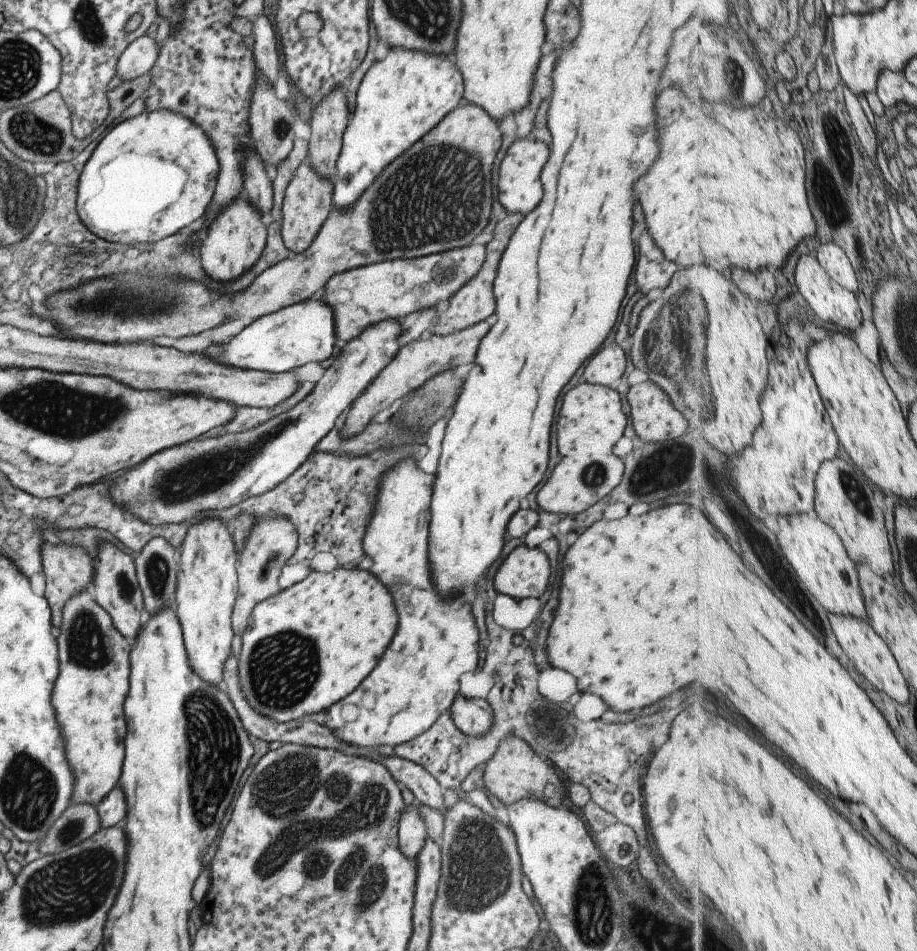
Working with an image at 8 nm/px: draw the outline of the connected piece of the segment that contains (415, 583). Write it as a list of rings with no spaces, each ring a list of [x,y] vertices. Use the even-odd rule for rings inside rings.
[[[411,458],[399,460],[399,464],[385,472],[377,486],[377,500],[365,534],[361,540],[365,557],[373,562],[369,572],[389,588],[393,604],[397,608],[397,632],[389,648],[381,654],[373,672],[361,680],[361,684],[342,700],[325,710],[323,726],[333,732],[339,744],[349,744],[349,748],[375,748],[389,745],[391,748],[413,740],[415,736],[436,722],[443,712],[448,711],[453,698],[457,696],[457,679],[463,672],[473,671],[478,662],[478,633],[467,602],[461,600],[441,600],[433,592],[431,568],[427,560],[427,524],[429,524],[429,496],[433,486],[433,476],[421,472]]]

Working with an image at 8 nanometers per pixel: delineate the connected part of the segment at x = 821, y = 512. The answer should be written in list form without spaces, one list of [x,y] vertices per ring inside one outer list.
[[[841,458],[825,460],[816,479],[816,512],[823,522],[837,530],[850,558],[856,564],[869,566],[881,577],[893,574],[895,556],[887,536],[885,514],[875,500],[874,489],[869,478],[851,462]]]

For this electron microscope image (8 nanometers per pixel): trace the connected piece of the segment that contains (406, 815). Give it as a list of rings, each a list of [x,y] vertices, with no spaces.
[[[413,801],[408,807],[401,810],[401,816],[398,821],[398,842],[399,852],[409,858],[416,859],[417,852],[421,851],[427,838],[427,832],[424,820],[418,813],[418,801]]]

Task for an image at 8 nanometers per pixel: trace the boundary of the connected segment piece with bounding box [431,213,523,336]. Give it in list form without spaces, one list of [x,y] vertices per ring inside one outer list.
[[[517,213],[508,214],[503,220],[499,220],[495,224],[493,230],[493,238],[485,245],[485,258],[481,268],[477,270],[477,273],[473,278],[469,278],[465,282],[464,286],[461,286],[457,292],[450,296],[445,306],[439,308],[437,311],[435,322],[433,324],[432,335],[445,336],[456,331],[474,326],[479,322],[483,321],[483,318],[491,316],[493,314],[493,294],[491,294],[491,284],[495,278],[495,272],[501,259],[502,253],[504,252],[507,244],[509,243],[510,237],[513,235],[517,224],[523,220],[523,216]]]

